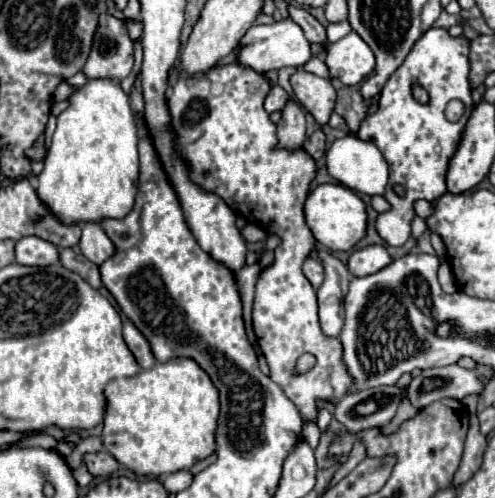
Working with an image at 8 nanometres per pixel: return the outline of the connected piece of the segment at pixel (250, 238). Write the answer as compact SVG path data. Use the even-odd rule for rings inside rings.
M246 224L242 230L242 238L246 242L260 242L260 240L266 240L266 232L260 228L260 226L254 226L254 224Z

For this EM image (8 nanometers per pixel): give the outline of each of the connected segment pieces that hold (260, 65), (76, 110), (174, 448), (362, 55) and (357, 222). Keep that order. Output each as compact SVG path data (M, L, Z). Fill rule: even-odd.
M290 18L274 22L270 26L254 24L246 36L240 40L240 48L236 52L236 64L242 64L244 68L252 68L256 72L268 72L278 70L284 66L304 66L310 60L310 42L304 38L298 24L294 24Z
M90 80L78 92L70 96L70 106L58 116L58 126L52 136L52 146L46 156L44 170L38 174L38 198L62 220L62 224L100 222L104 218L120 220L126 216L138 192L138 128L128 102L128 94L122 92L114 80Z
M172 358L164 364L156 364L150 370L142 370L132 378L114 378L104 388L106 414L102 444L122 466L136 476L168 476L178 470L188 470L198 460L208 458L214 450L214 432L220 412L218 390L210 382L208 374L190 358Z
M350 32L326 48L324 64L330 70L330 78L356 86L374 70L374 54L356 32Z
M320 184L312 190L304 204L304 216L314 238L332 252L350 250L366 234L366 206L350 188L342 184Z

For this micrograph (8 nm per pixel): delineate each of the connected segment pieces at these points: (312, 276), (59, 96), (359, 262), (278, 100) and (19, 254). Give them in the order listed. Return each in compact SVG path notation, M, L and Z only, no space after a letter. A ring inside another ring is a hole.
M308 258L308 260L304 262L302 270L304 270L306 278L310 280L310 284L318 290L320 284L322 284L322 280L324 280L324 268L322 268L322 262L320 262L320 260L314 260L314 258Z
M62 81L53 93L52 102L57 103L66 100L74 90L73 86L69 85L66 81Z
M366 246L366 248L354 250L350 254L348 270L354 276L370 276L370 274L382 270L384 266L388 266L390 262L392 262L392 258L388 256L384 246Z
M272 86L270 92L268 92L268 96L266 96L266 100L264 100L264 110L268 114L274 112L274 110L282 110L284 104L286 104L286 100L288 100L288 92L282 90L280 86Z
M26 236L16 242L16 262L26 266L46 266L58 262L58 248L38 236Z

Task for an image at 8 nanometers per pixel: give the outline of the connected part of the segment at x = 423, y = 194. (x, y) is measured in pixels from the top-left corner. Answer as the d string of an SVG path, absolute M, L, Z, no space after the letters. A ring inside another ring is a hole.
M430 28L410 50L404 64L390 76L378 98L378 110L368 114L356 132L360 140L370 140L378 146L384 160L390 166L390 180L386 186L384 198L390 202L390 212L382 212L376 218L376 232L390 246L402 246L412 234L412 220L416 216L416 200L438 200L444 196L446 188L446 170L450 158L456 154L462 140L464 126L474 110L472 88L470 88L470 42L460 36L452 38L446 28ZM420 82L430 100L420 104L412 98L410 84ZM450 100L462 100L466 106L464 116L452 124L444 116L444 108ZM400 184L406 190L404 198L398 198L392 192L392 186Z

